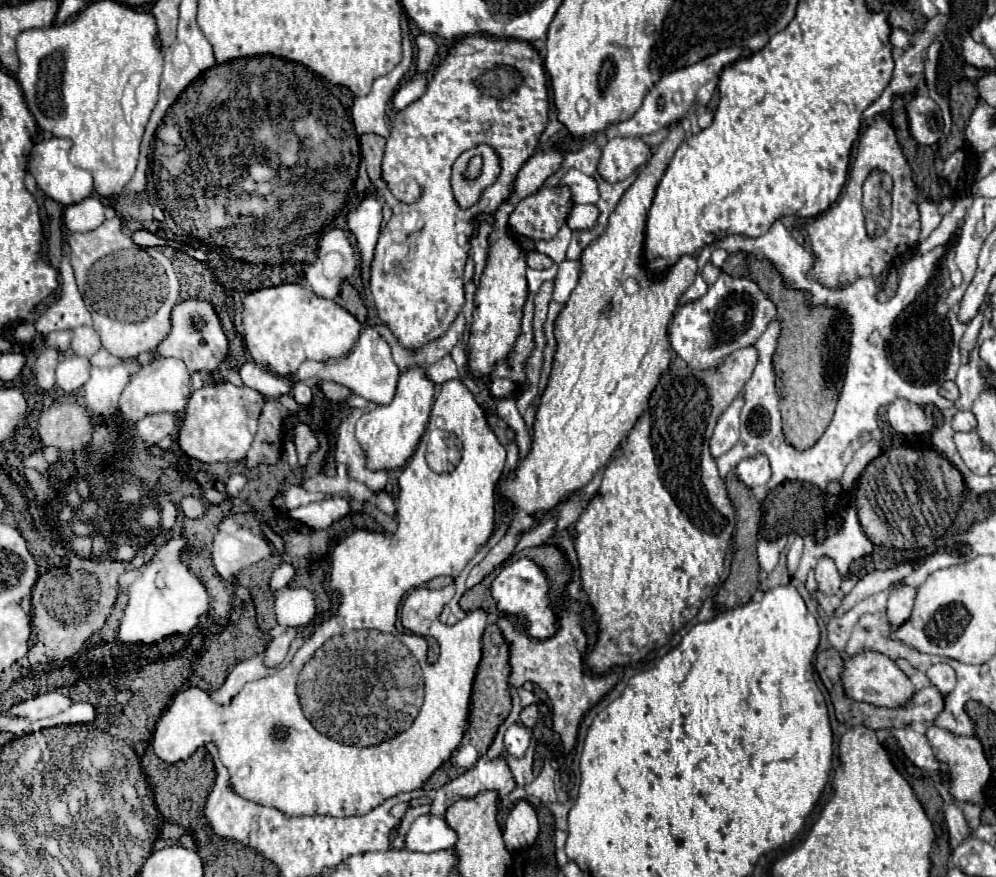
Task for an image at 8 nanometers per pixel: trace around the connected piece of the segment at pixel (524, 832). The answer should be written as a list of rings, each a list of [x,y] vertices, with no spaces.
[[[519,801],[505,821],[503,839],[509,851],[525,849],[533,845],[539,833],[539,823],[534,808],[526,801]]]

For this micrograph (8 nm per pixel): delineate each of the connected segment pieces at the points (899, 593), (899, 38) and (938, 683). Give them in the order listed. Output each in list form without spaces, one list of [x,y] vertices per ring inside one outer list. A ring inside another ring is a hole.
[[[897,587],[895,593],[891,593],[889,603],[887,603],[887,621],[893,627],[899,627],[905,621],[909,621],[911,611],[913,611],[913,601],[915,601],[913,587]]]
[[[893,29],[893,33],[891,33],[891,43],[897,45],[899,49],[909,49],[909,47],[911,47],[911,35],[905,33],[903,29]]]
[[[935,663],[935,665],[931,665],[929,671],[927,671],[927,677],[929,677],[929,681],[931,681],[943,695],[947,695],[949,691],[953,691],[953,687],[955,687],[955,671],[953,671],[953,667],[947,665],[947,663]]]

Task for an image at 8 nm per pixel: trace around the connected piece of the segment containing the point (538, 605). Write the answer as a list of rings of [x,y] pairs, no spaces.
[[[523,557],[519,561],[511,563],[511,565],[505,565],[501,569],[501,573],[491,583],[491,595],[493,595],[493,599],[497,603],[497,609],[501,613],[523,619],[525,631],[527,631],[529,637],[547,639],[547,637],[555,635],[555,631],[557,631],[557,613],[551,607],[549,581],[547,581],[545,571],[537,563],[533,563],[531,559]]]

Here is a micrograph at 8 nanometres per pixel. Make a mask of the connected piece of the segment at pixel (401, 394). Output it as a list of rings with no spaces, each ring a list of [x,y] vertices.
[[[421,367],[409,369],[401,373],[397,393],[389,405],[377,405],[373,411],[367,411],[361,415],[355,427],[355,437],[365,451],[367,469],[391,471],[391,469],[401,469],[407,463],[407,459],[415,453],[417,443],[429,421],[435,389],[437,389],[435,383],[431,383],[425,377],[425,371]]]

